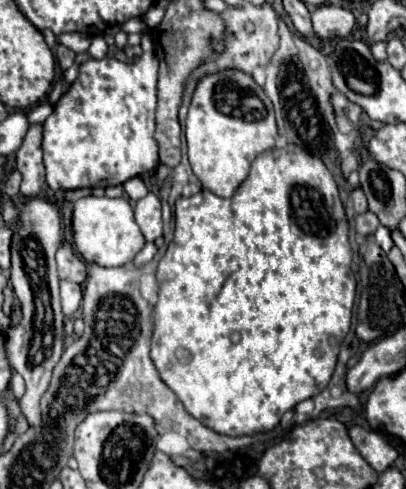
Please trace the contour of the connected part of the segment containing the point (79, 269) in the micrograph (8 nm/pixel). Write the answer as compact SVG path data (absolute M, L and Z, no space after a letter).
M68 240L62 242L62 246L56 252L56 262L58 262L58 272L62 274L62 280L72 280L82 284L86 280L86 264L82 262L80 256L74 254L72 244Z

